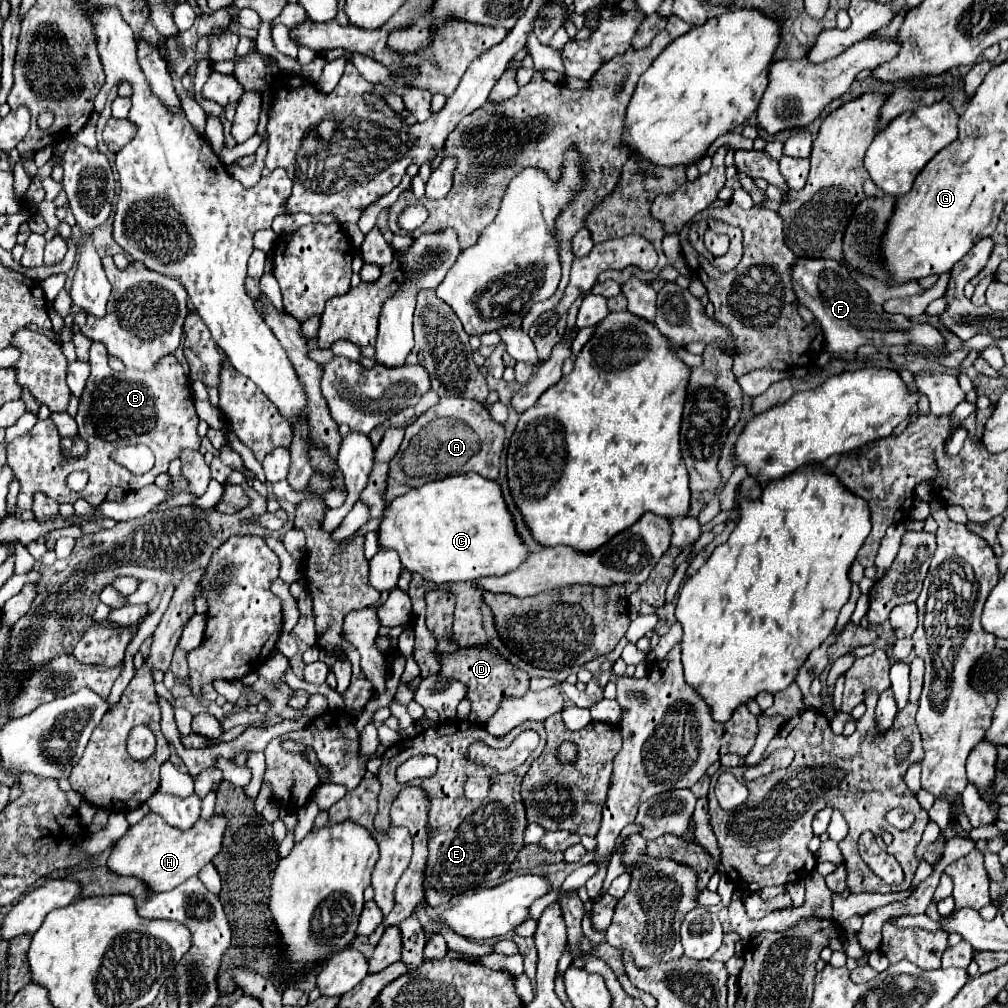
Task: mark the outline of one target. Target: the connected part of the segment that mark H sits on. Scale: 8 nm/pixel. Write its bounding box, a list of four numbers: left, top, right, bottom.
[108,813,226,895]

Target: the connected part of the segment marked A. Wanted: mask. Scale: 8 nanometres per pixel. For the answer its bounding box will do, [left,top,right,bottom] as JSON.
[384,397,504,503]

